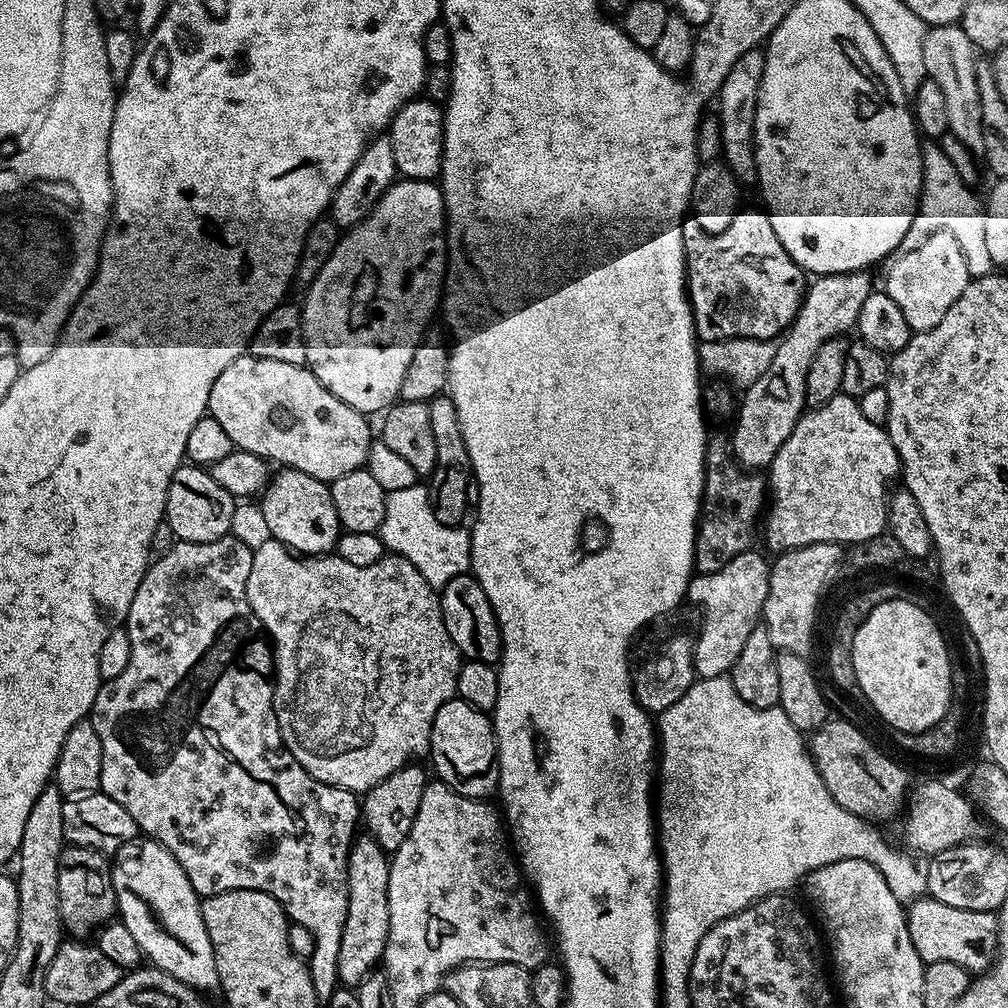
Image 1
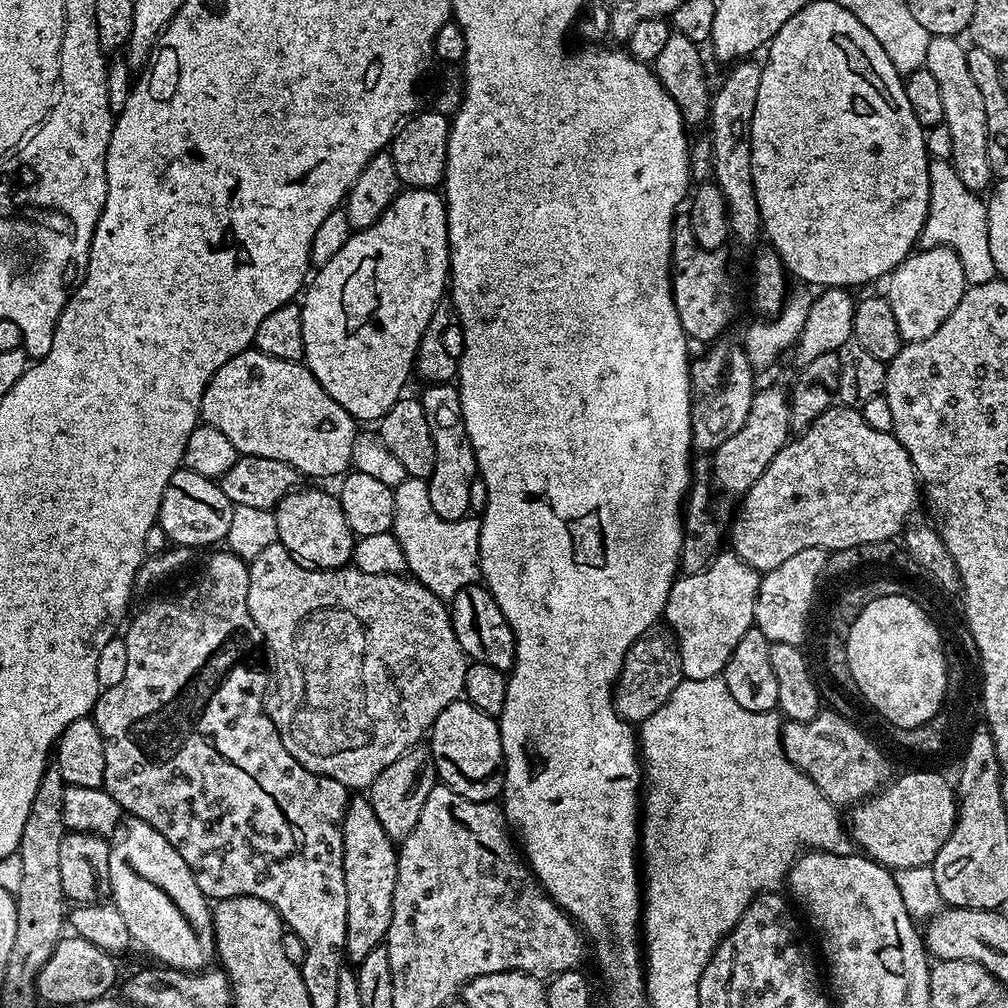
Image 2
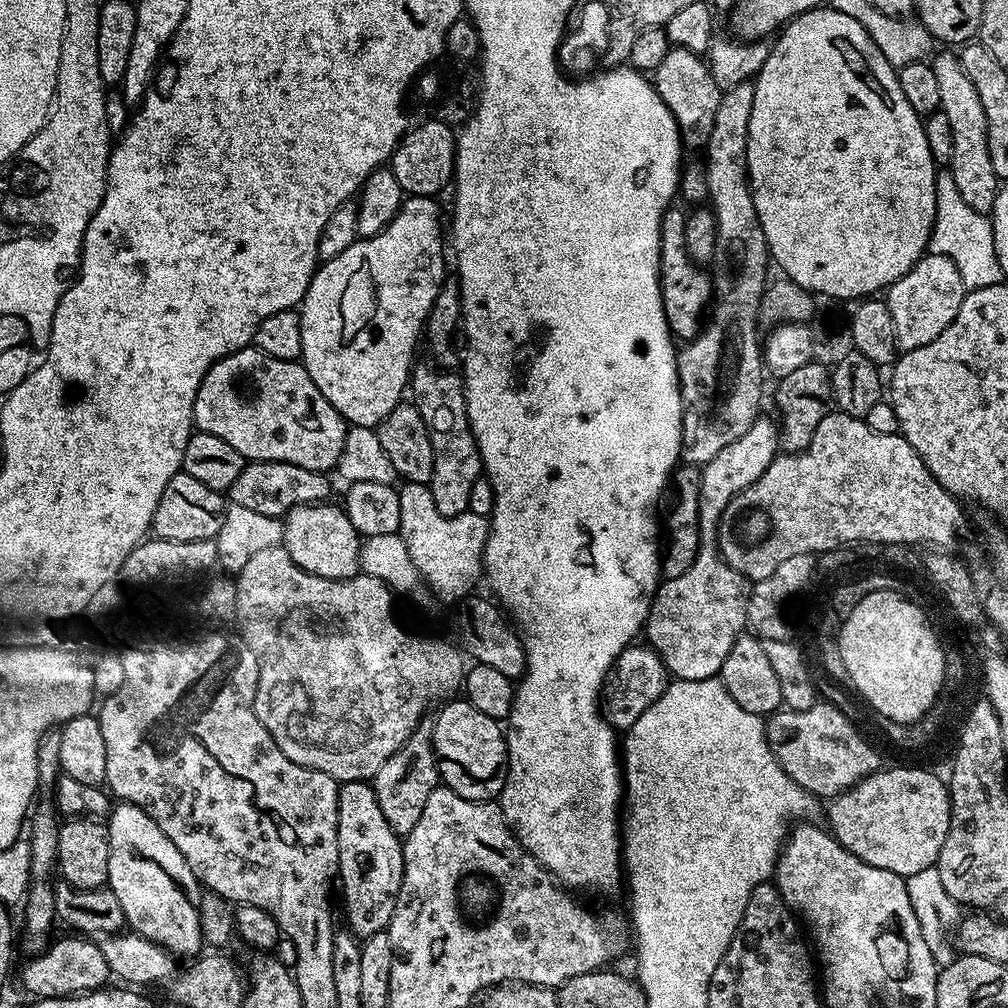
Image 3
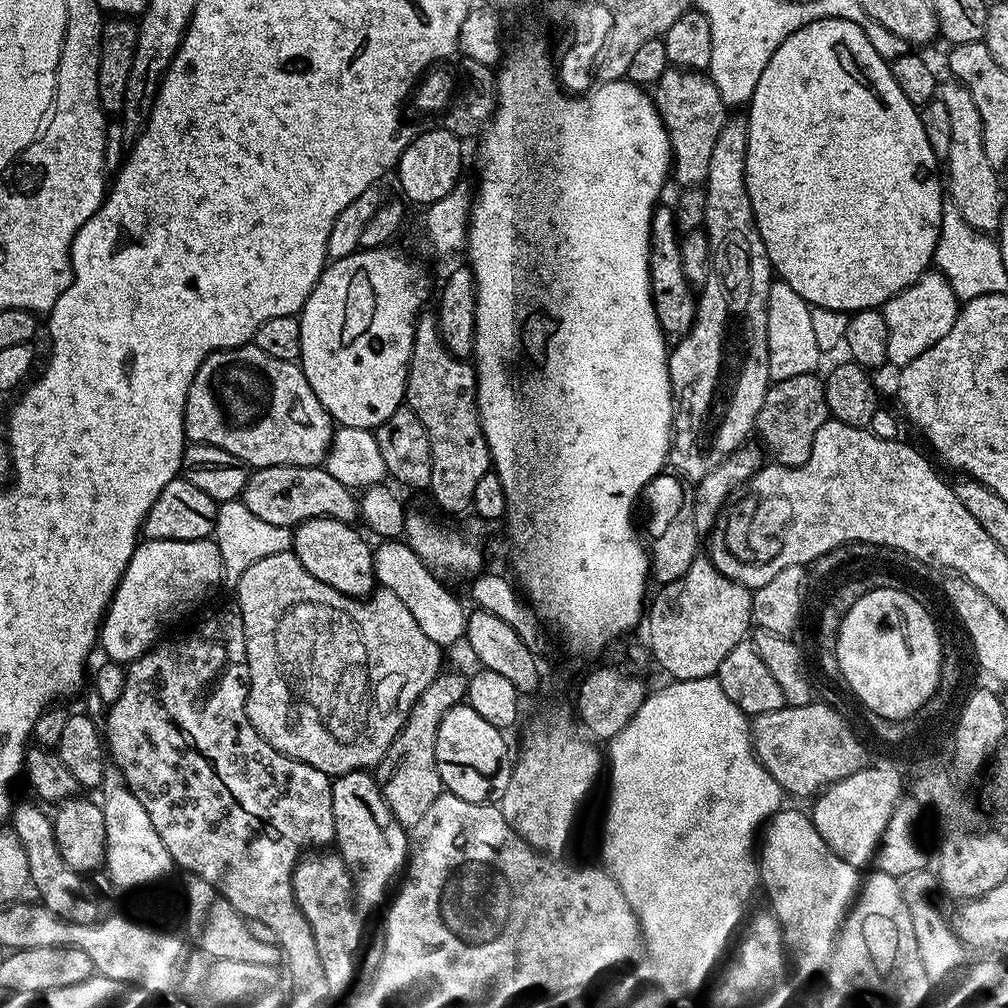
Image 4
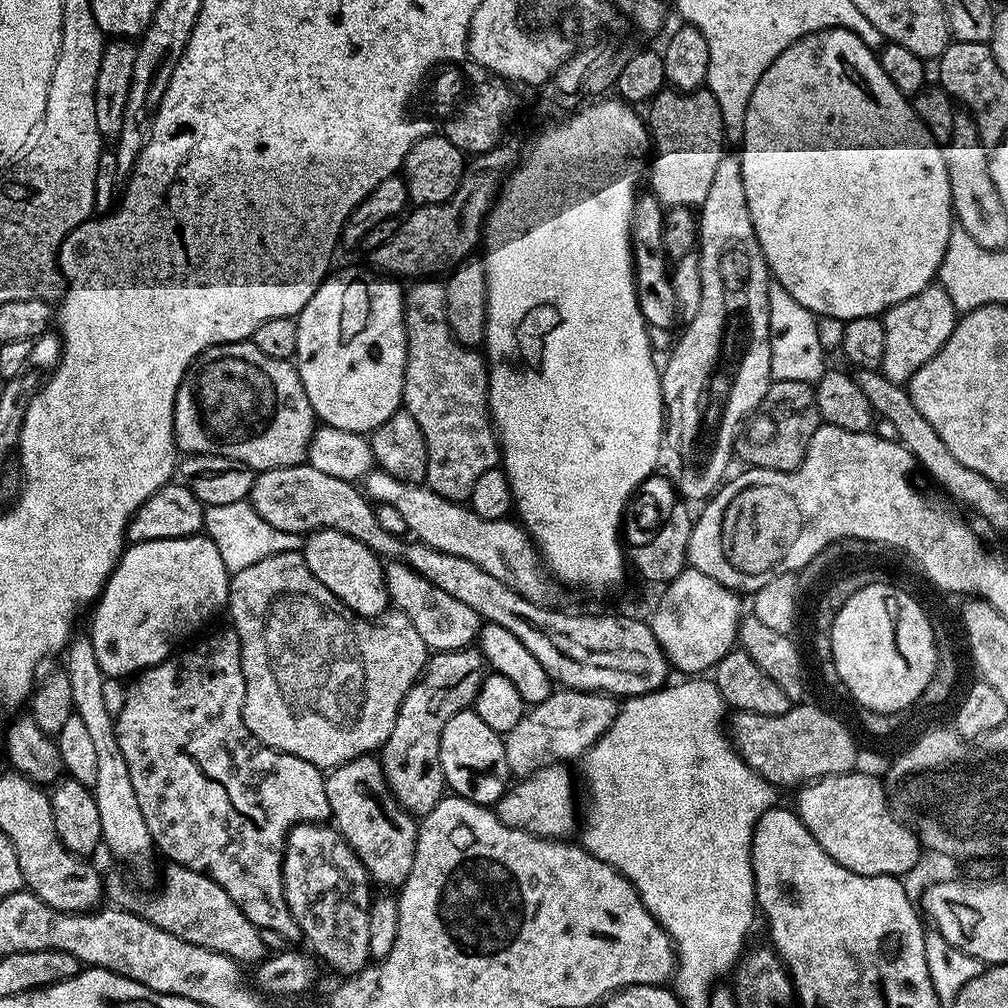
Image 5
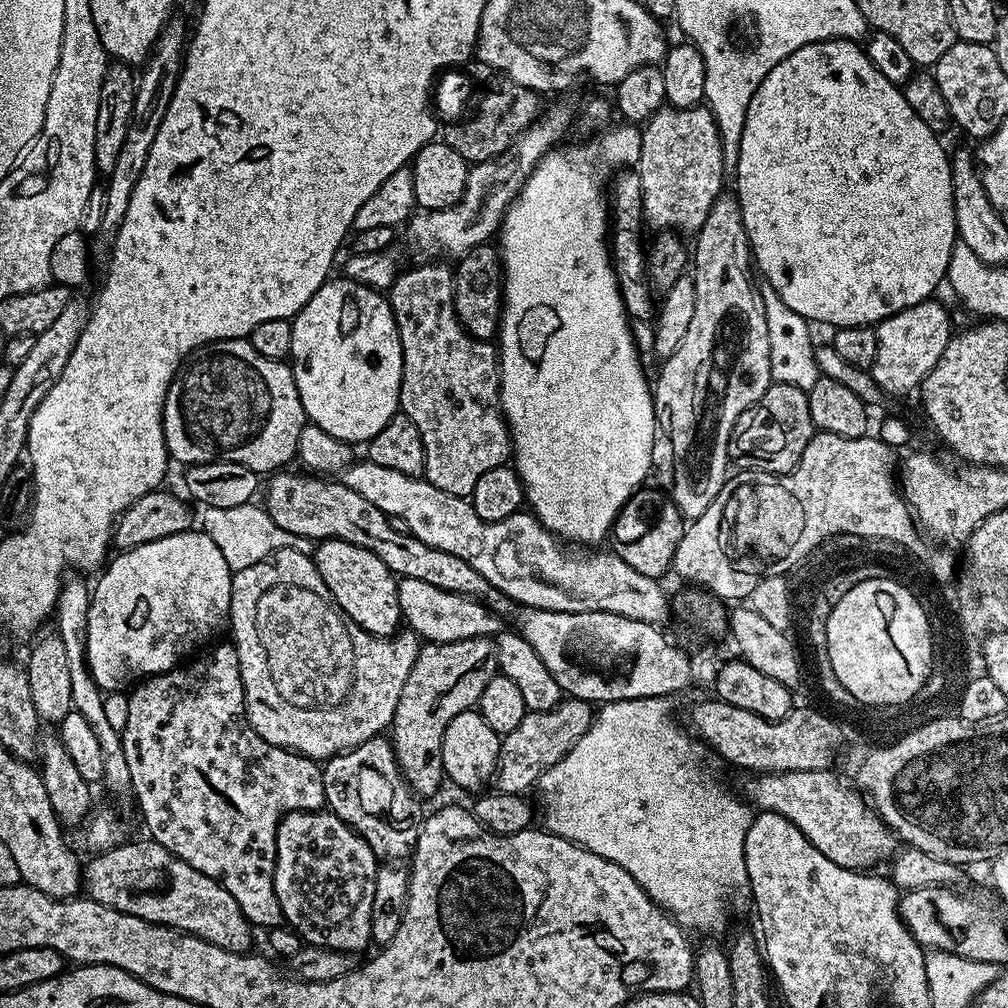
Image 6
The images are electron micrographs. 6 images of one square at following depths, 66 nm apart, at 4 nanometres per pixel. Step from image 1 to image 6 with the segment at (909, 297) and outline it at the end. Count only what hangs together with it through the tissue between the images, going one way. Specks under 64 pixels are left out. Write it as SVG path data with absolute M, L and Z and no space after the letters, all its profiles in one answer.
M929 298L910 306L890 318L875 325L878 338L878 358L870 369L874 382L885 392L900 396L903 392L919 389L926 374L934 370L942 350L946 350L949 340L954 335L954 327L948 321L948 312L936 301Z

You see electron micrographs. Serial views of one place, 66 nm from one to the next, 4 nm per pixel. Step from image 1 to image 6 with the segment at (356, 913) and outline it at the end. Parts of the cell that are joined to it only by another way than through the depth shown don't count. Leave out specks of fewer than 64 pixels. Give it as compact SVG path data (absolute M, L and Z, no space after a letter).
M383 735L370 738L349 752L329 756L322 767L324 802L334 815L349 824L381 861L400 862L403 856L404 859L411 857L426 812L420 809L421 801L404 781L400 767L396 765L391 739Z

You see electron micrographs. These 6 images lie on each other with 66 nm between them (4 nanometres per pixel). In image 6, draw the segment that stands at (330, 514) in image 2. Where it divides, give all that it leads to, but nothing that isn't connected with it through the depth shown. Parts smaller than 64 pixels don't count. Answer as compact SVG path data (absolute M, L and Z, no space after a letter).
M322 540L315 545L314 559L322 582L326 582L326 590L330 590L334 602L338 602L354 623L375 636L391 638L396 635L402 624L398 580L378 554L370 554L370 550L354 546L354 542Z

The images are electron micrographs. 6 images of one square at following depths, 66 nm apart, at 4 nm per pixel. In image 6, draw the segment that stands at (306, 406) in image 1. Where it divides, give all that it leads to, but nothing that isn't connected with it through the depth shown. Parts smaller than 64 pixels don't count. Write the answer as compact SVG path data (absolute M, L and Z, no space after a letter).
M251 339L215 340L184 361L168 387L164 403L164 437L168 455L180 466L206 462L238 462L258 474L275 473L297 459L299 435L306 423L302 398L285 361L262 358Z

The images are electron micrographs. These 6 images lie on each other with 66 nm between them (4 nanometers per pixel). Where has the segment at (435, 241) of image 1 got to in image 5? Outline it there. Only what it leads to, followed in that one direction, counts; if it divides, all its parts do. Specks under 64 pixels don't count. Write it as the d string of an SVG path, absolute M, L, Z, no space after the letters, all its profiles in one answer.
M367 267L364 268L344 268L341 272L333 271L324 277L324 281L318 286L318 290L314 290L314 298L310 298L310 302L306 302L306 306L300 311L300 315L295 317L298 326L298 346L296 347L294 363L296 372L302 378L306 398L310 398L310 406L316 412L316 419L321 425L337 427L338 430L371 434L375 428L382 426L382 422L386 422L386 418L390 418L390 414L394 414L401 407L404 399L404 367L408 357L408 339L404 325L406 292L403 287L400 289L399 283L401 281L391 275L377 274Z

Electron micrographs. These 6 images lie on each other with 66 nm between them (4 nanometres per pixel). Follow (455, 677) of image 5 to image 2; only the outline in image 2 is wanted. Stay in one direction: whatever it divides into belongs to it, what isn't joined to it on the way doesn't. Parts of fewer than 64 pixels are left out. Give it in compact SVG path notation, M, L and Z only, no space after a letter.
M417 746L412 748L398 762L390 762L378 778L366 790L366 795L370 806L374 808L374 815L378 818L382 830L393 842L403 842L418 826L418 818L422 814L422 806L426 803L426 797L430 790L434 790L438 783L436 774L436 763L432 757L432 749L428 746Z

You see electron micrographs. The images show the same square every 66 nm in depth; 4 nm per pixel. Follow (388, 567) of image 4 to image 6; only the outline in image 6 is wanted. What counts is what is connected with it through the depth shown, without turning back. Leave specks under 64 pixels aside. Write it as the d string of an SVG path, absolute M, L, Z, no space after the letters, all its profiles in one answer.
M403 578L399 581L398 604L403 623L415 632L417 637L433 644L458 642L475 636L492 638L502 628L501 617L480 601L473 600L471 596L438 590L438 586L430 586L430 582L422 582L419 578Z

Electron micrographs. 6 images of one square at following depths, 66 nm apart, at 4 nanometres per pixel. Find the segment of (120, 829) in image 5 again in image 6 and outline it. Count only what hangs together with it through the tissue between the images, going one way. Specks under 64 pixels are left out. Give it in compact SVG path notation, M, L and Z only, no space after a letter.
M72 574L61 583L60 593L56 599L54 613L55 631L59 632L62 642L66 642L66 659L70 670L70 694L72 695L72 707L75 711L90 722L98 742L102 745L102 754L106 758L106 770L103 783L112 788L120 788L130 785L130 765L126 762L124 753L124 741L122 734L110 726L106 719L106 706L104 705L105 693L94 682L94 678L88 669L88 655L86 654L86 638L88 637L88 611L92 605L93 589L83 580L83 575Z

